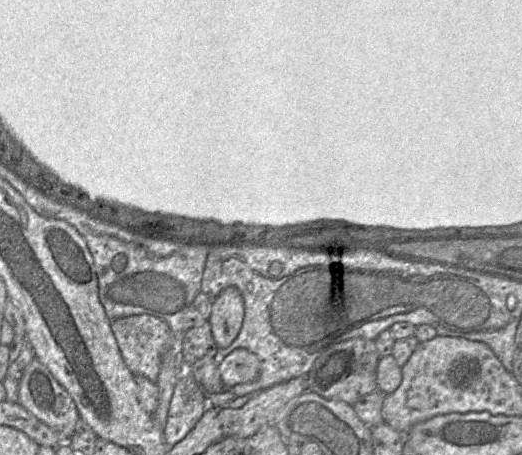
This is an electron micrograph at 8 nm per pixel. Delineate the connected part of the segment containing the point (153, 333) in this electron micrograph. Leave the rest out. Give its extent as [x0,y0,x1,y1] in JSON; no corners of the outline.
[111,315,175,384]

